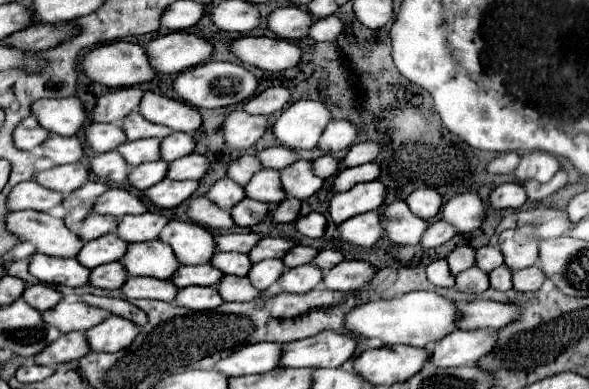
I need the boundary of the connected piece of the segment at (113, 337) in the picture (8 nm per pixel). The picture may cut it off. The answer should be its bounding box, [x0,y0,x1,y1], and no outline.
[86,316,140,352]

